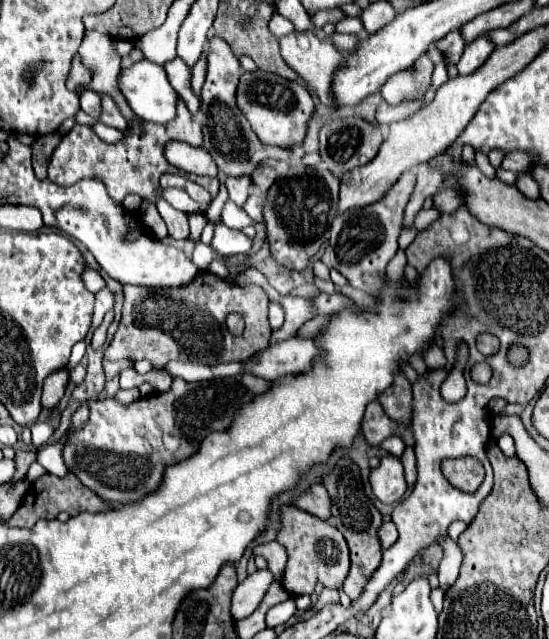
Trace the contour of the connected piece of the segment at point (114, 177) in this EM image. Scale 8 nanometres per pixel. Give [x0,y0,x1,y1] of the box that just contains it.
[48,100,218,204]

